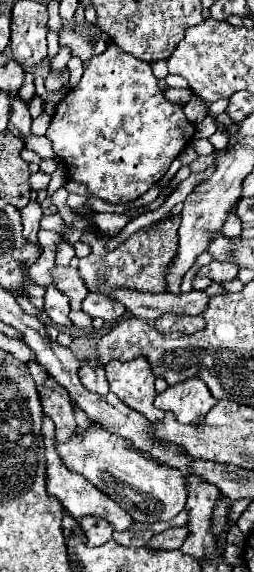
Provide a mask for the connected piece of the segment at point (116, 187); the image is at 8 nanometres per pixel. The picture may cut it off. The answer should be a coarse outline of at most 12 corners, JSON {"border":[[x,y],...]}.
{"border":[[110,44],[56,106],[68,178],[142,196],[192,136],[150,64]]}

